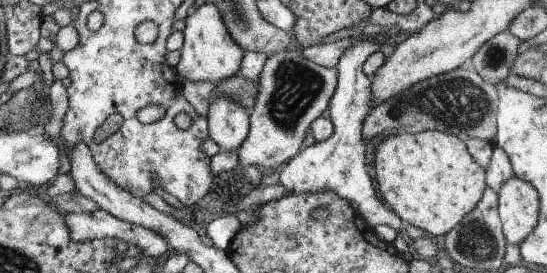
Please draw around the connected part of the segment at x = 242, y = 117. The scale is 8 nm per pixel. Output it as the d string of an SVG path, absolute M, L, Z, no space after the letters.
M227 96L215 98L206 114L207 137L221 153L237 151L249 129L246 109Z

